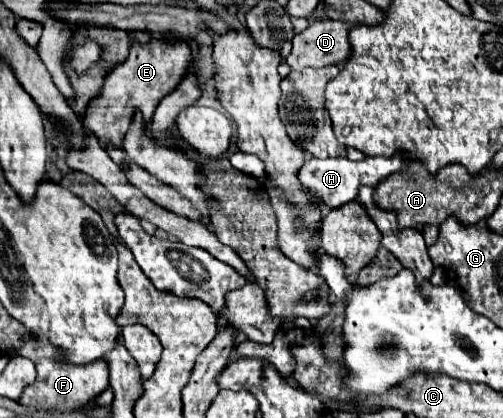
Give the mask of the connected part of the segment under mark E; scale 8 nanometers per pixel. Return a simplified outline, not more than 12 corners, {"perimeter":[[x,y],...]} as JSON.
{"perimeter":[[161,37],[133,43],[107,75],[83,127],[121,149],[141,113],[179,85],[191,49]]}

